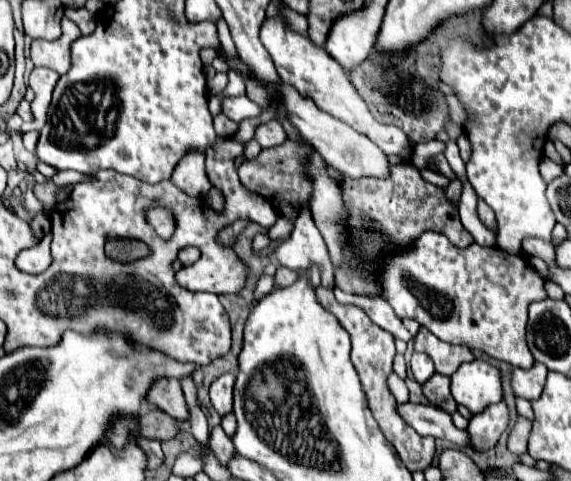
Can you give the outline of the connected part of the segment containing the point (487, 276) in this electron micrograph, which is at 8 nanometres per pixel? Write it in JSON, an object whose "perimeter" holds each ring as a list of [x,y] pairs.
{"perimeter":[[[423,232],[407,248],[397,248],[395,252],[377,258],[375,282],[379,286],[379,294],[391,304],[399,318],[417,320],[421,326],[425,326],[445,342],[463,344],[471,350],[481,350],[519,368],[533,366],[533,356],[525,342],[527,306],[535,300],[547,298],[547,292],[543,288],[543,278],[521,254],[513,256],[495,246],[479,244],[457,248],[447,240],[447,236],[439,232]]]}

